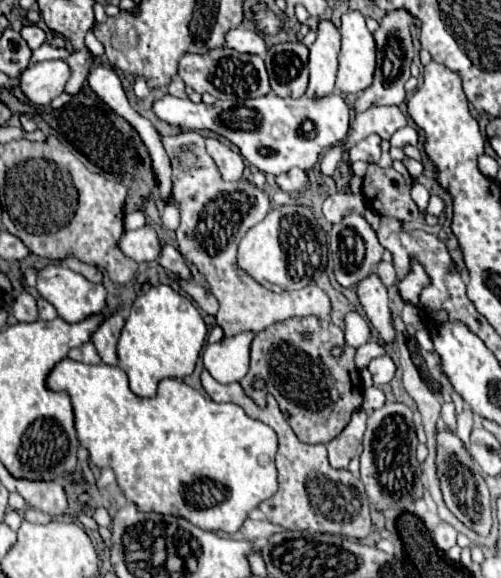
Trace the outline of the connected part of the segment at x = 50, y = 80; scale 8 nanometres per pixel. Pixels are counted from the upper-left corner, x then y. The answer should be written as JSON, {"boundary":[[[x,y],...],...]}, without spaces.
{"boundary":[[[63,59],[39,61],[23,71],[21,91],[35,105],[49,105],[57,95],[63,93],[69,75],[71,71]]]}

